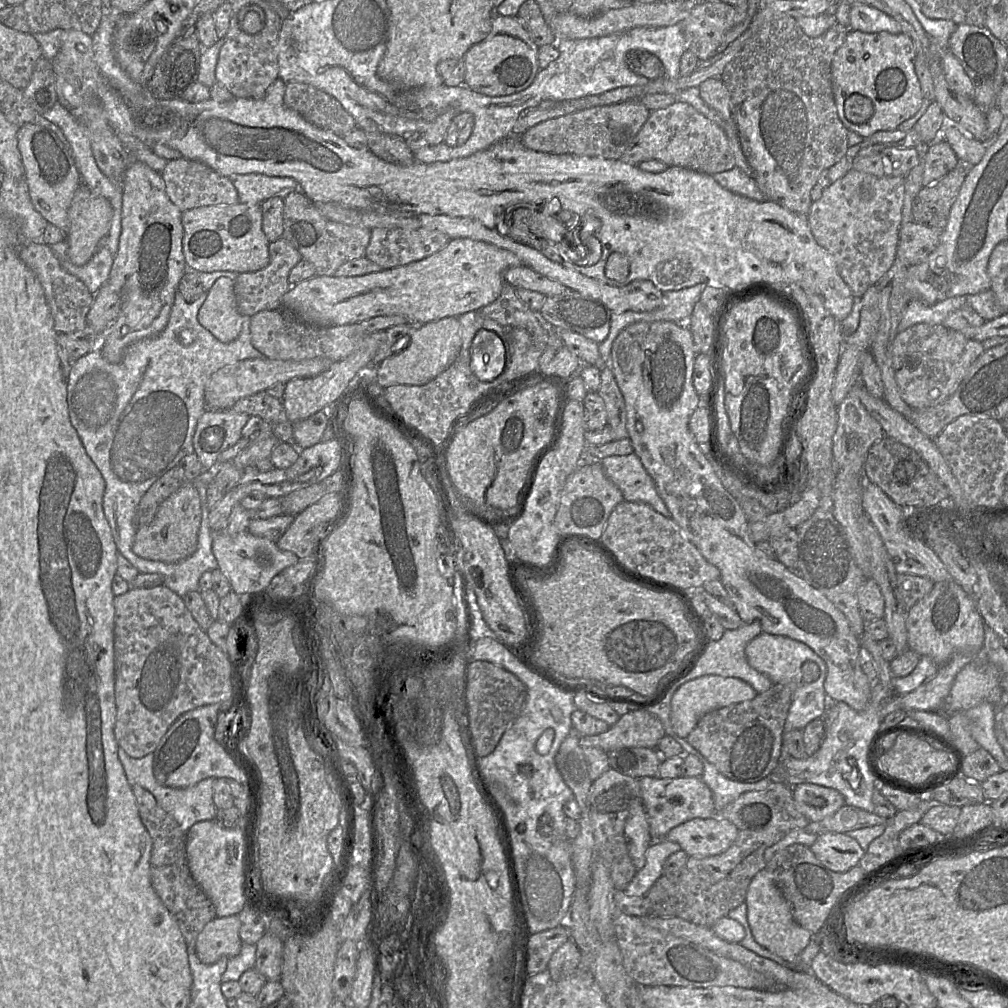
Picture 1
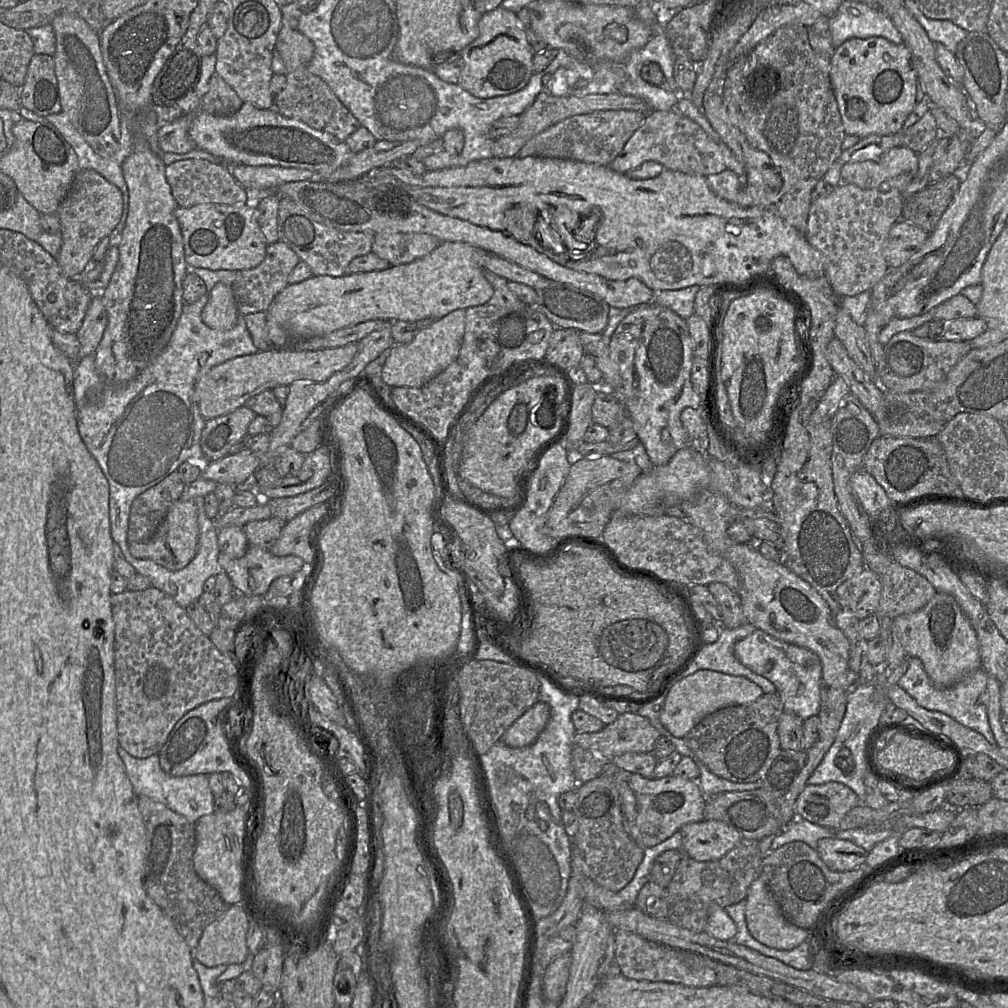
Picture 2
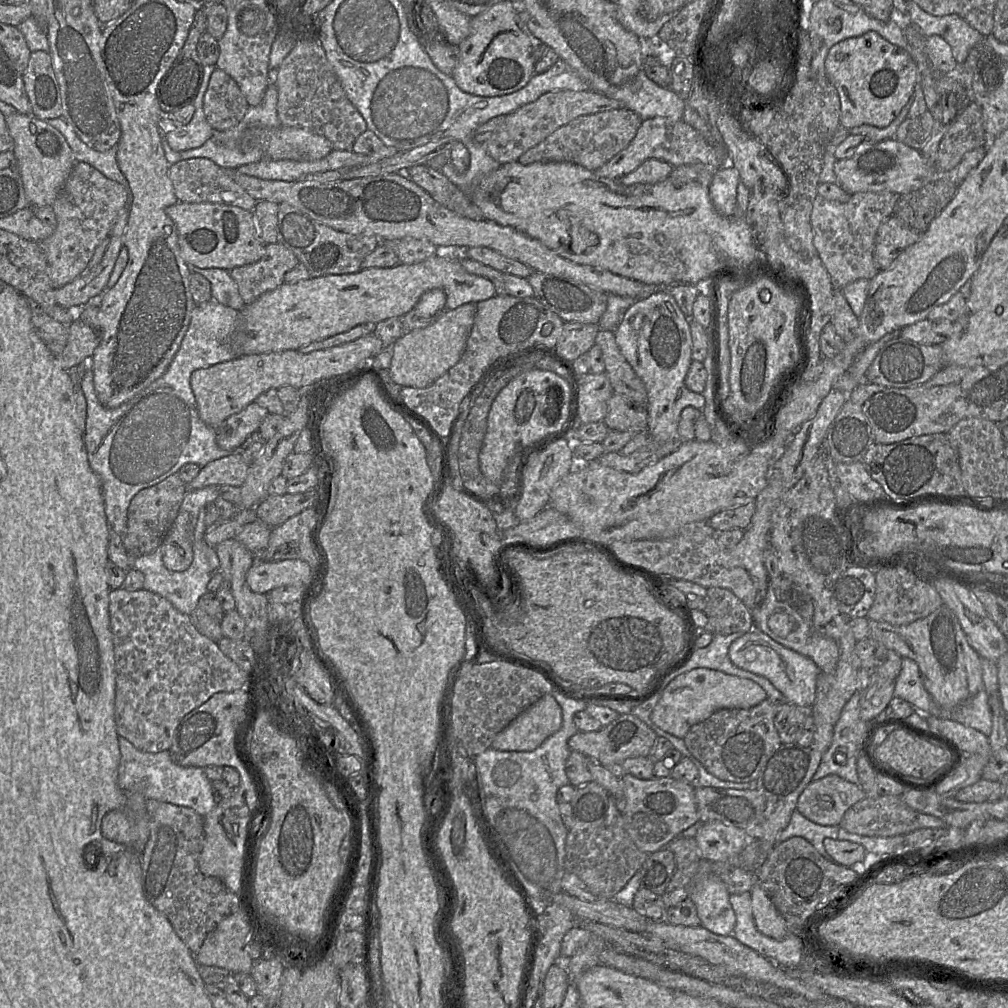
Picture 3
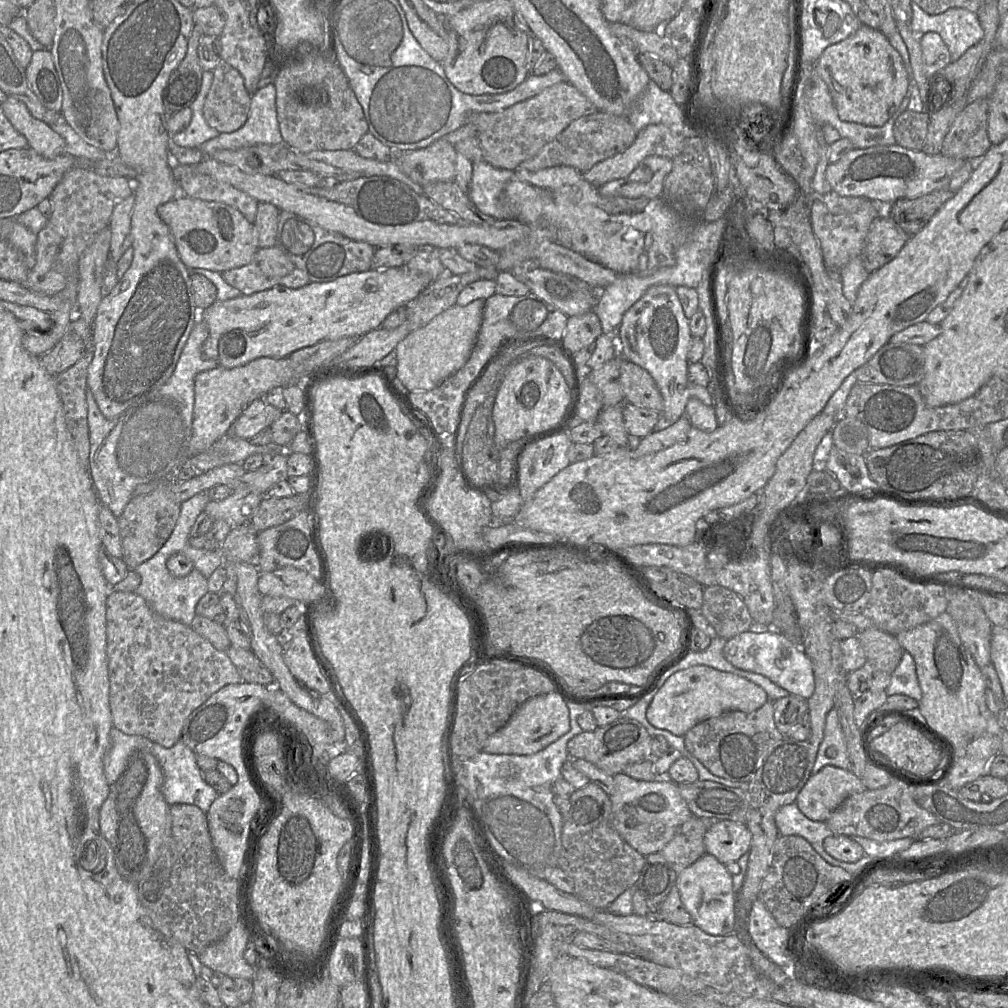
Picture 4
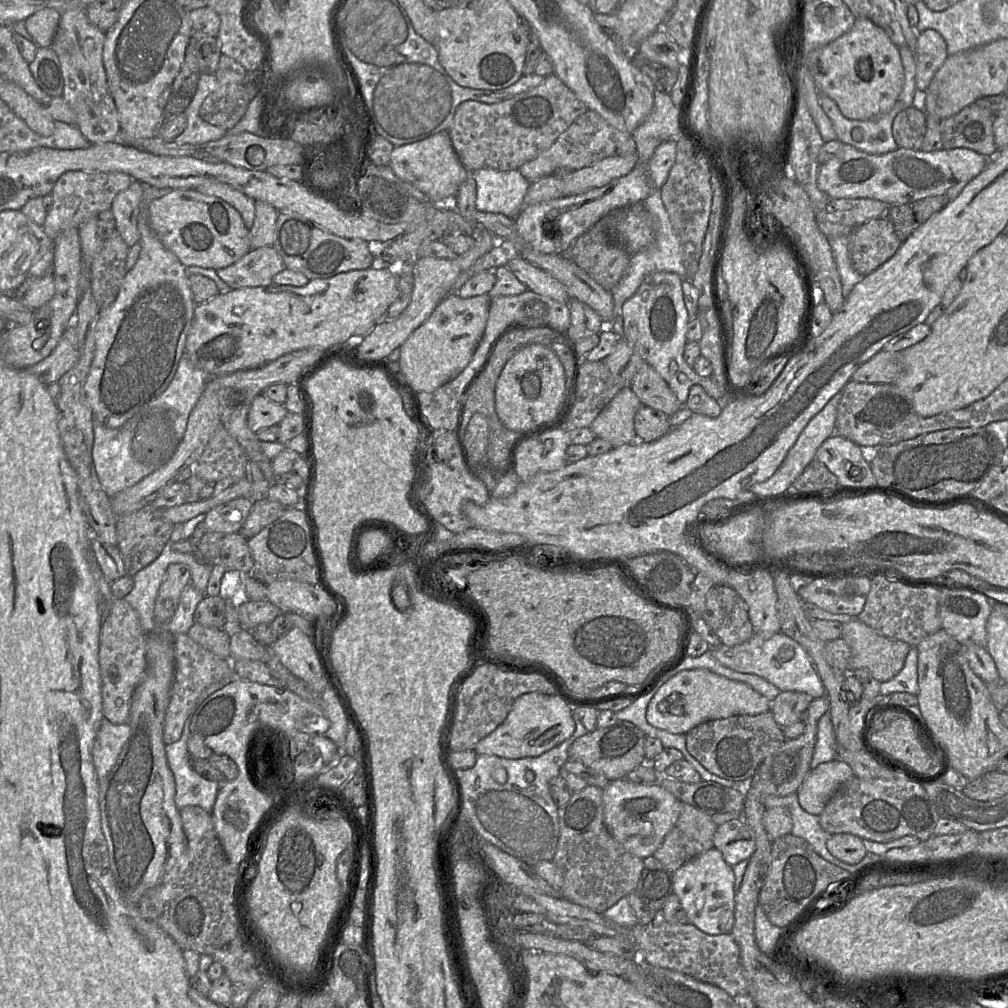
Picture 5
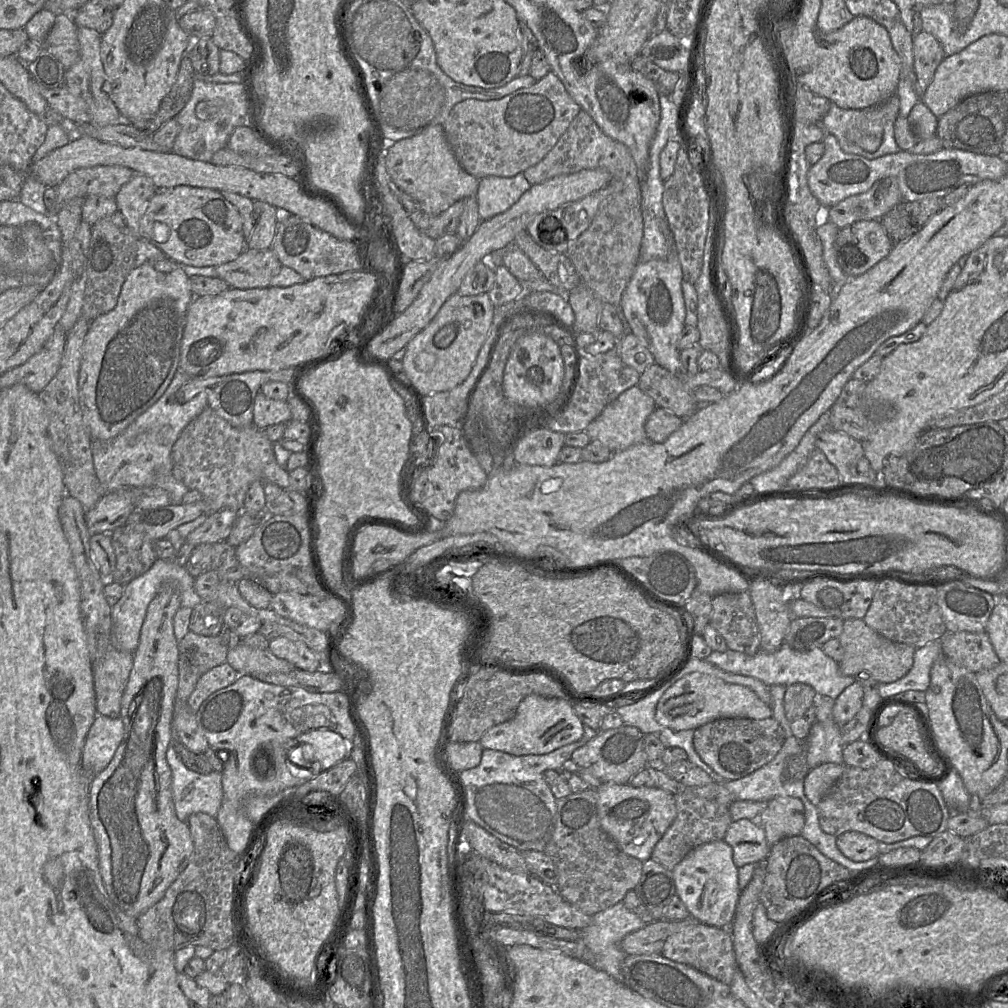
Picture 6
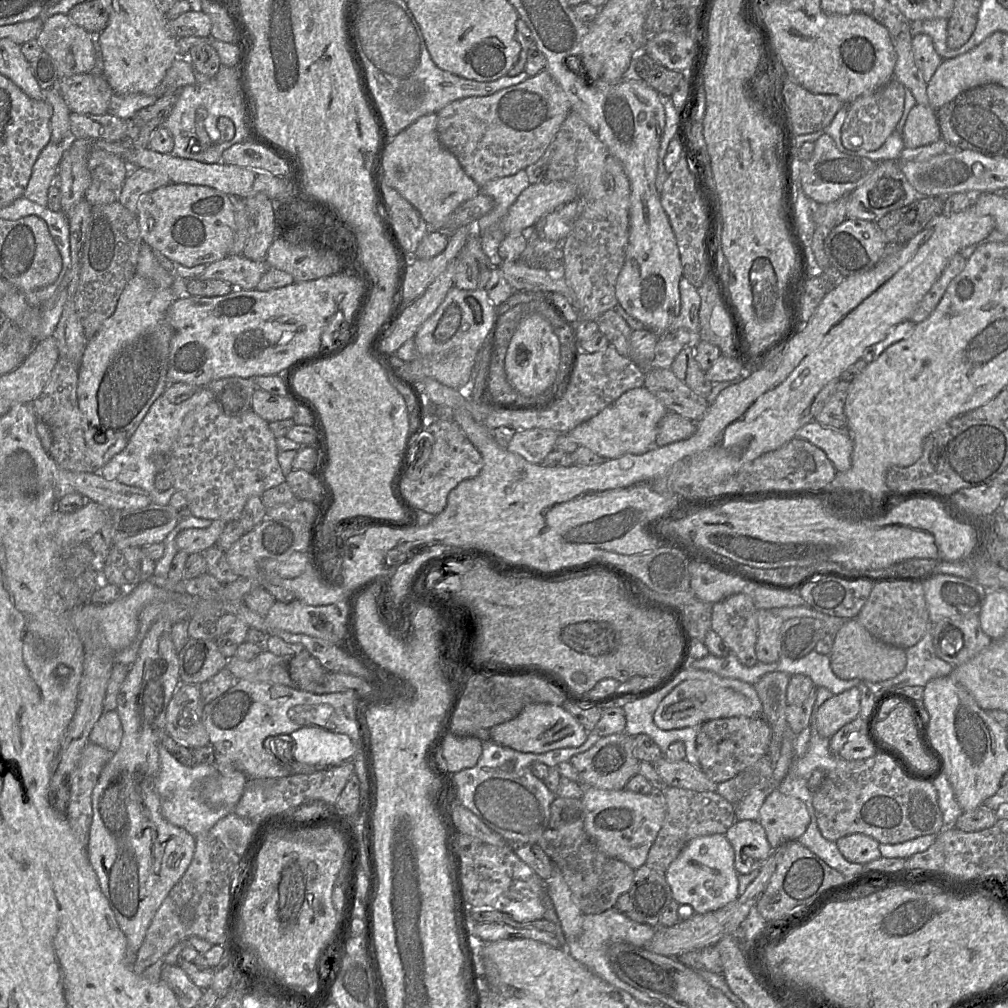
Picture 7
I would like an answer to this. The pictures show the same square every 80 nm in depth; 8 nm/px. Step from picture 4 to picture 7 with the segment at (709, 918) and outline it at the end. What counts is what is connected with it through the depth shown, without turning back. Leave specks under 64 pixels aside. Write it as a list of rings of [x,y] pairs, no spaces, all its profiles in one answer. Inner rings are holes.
[[[725,834],[699,836],[689,841],[666,871],[673,899],[688,905],[693,914],[720,909],[738,896],[735,854]]]

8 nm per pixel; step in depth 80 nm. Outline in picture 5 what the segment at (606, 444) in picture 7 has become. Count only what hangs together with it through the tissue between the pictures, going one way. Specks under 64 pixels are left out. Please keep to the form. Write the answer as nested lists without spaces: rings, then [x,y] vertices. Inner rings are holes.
[[[625,386],[594,419],[590,429],[597,437],[606,439],[614,447],[629,444],[637,436],[634,417],[641,406],[630,386]]]

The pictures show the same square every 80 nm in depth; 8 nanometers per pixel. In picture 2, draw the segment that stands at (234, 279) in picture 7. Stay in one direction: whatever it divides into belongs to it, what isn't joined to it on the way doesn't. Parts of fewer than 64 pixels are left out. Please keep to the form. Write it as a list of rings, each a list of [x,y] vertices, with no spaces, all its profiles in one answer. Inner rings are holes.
[[[277,241],[268,244],[264,260],[256,267],[236,271],[232,290],[239,314],[248,315],[267,311],[275,297],[288,285],[288,276],[299,263],[300,258],[285,243]]]

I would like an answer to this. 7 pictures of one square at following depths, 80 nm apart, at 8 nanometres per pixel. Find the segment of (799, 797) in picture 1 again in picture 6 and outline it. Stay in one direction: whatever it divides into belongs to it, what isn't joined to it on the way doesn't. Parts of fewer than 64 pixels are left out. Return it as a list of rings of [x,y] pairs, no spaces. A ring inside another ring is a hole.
[[[826,762],[810,769],[803,779],[804,792],[810,802],[817,805],[841,777],[845,768],[844,763]]]

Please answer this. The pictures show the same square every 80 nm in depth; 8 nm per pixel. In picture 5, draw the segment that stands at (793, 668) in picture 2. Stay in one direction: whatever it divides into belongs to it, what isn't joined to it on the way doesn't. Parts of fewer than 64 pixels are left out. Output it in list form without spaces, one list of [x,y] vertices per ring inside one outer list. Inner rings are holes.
[[[782,632],[771,637],[755,634],[748,641],[736,646],[722,644],[710,648],[713,649],[715,658],[724,666],[740,673],[758,675],[775,685],[780,691],[805,692],[812,698],[826,695],[823,682],[808,653],[799,643]]]

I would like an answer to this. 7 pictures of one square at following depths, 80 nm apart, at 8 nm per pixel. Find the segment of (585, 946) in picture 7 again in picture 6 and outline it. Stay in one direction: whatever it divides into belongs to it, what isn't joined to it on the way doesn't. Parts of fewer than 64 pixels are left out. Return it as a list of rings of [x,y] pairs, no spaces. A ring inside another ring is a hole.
[[[623,901],[615,905],[595,913],[592,915],[591,922],[588,926],[581,930],[581,936],[578,940],[582,941],[593,955],[593,967],[603,970],[615,980],[625,983],[625,979],[621,973],[621,963],[625,956],[621,948],[621,941],[626,935],[645,926],[645,923],[626,908]]]

